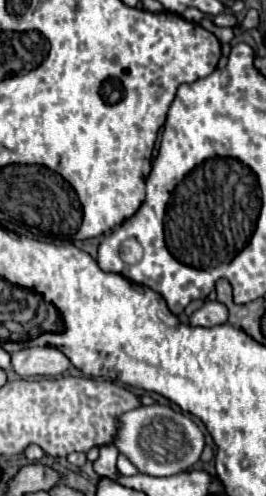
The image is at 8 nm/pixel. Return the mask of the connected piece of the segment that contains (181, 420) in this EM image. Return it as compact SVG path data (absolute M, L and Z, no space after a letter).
M141 405L135 411L119 417L119 435L113 445L119 449L119 453L127 455L141 473L169 477L191 469L191 465L201 459L205 435L189 417L175 413L171 407Z

